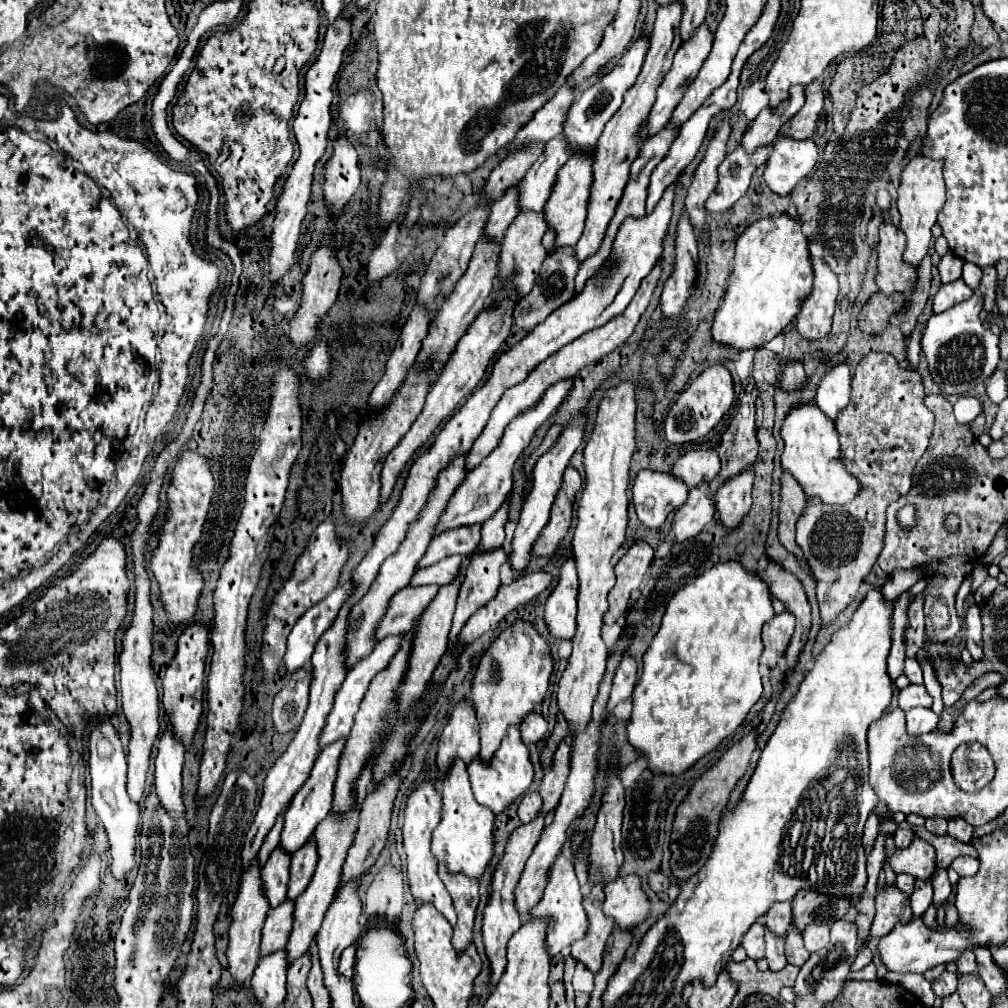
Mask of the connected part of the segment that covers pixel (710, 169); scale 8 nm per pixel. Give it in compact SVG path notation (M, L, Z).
M722 123L712 139L712 143L706 149L706 155L702 159L702 163L698 165L698 169L694 171L694 179L692 185L688 189L688 197L686 197L686 213L690 217L690 223L694 229L704 231L706 227L706 199L712 193L712 189L716 187L718 181L718 165L720 161L724 161L726 155L726 141L730 135L730 125Z

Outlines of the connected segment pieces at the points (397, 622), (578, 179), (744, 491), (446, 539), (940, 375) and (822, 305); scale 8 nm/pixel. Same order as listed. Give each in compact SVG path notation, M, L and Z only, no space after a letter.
M424 585L416 589L404 587L400 593L396 593L396 597L390 601L384 621L380 623L380 633L376 633L376 639L384 639L392 633L408 633L414 627L416 619L438 595L438 589L440 585Z
M572 155L562 169L556 175L556 183L550 191L550 197L542 209L544 213L544 221L548 225L548 229L552 229L556 233L554 239L554 249L552 253L556 253L562 247L572 247L576 245L576 241L580 239L580 233L584 231L584 221L586 221L586 201L588 201L588 189L590 189L590 175L592 175L592 161L584 161L584 157L576 157Z
M744 469L742 473L724 481L724 485L716 491L716 513L724 525L738 525L744 513L750 511L752 483L754 471Z
M468 525L458 529L448 529L432 539L432 545L428 547L428 553L420 561L420 567L432 565L448 555L468 555L476 549L480 543L480 525Z
M974 293L968 301L962 301L942 315L932 315L928 319L928 327L922 335L922 349L926 353L934 383L938 383L942 393L946 395L968 395L972 387L986 383L1000 363L1000 335L994 335L984 327L980 319L982 309L984 297L980 293Z
M814 259L812 265L814 265L814 289L796 317L796 329L804 339L816 341L824 339L830 333L832 317L836 311L838 279L830 271L830 267L820 259Z

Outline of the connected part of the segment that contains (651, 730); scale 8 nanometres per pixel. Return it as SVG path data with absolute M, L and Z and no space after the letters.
M738 561L718 563L676 591L666 607L660 631L644 655L642 675L632 693L634 711L628 723L630 743L648 757L648 767L654 773L684 773L700 757L714 751L744 721L750 707L762 695L758 659L764 643L760 631L764 621L772 617L774 609L768 585Z

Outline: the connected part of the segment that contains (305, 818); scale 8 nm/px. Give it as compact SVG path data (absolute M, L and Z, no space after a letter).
M344 737L336 739L334 743L328 743L324 747L324 753L320 753L320 761L316 761L316 769L312 769L312 777L308 777L308 785L296 793L292 799L286 815L284 815L284 829L282 829L282 839L280 847L288 853L294 853L308 841L308 837L314 833L316 825L332 811L332 793L334 793L334 783L336 783L336 773L338 773L338 759L344 749Z

